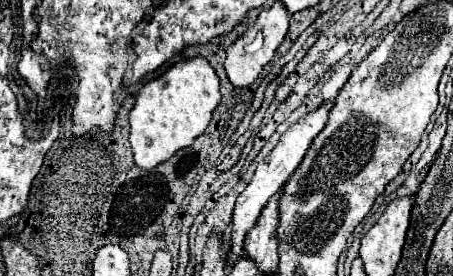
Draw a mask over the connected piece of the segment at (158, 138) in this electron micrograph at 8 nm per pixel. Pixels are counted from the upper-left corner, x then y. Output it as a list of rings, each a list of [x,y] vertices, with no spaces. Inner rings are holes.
[[[192,57],[178,61],[172,67],[168,67],[166,73],[162,73],[158,79],[144,83],[138,89],[134,107],[130,111],[130,145],[136,165],[142,169],[152,169],[158,163],[170,159],[178,149],[192,145],[192,141],[208,127],[212,111],[216,109],[218,103],[220,103],[220,79],[206,57]]]

